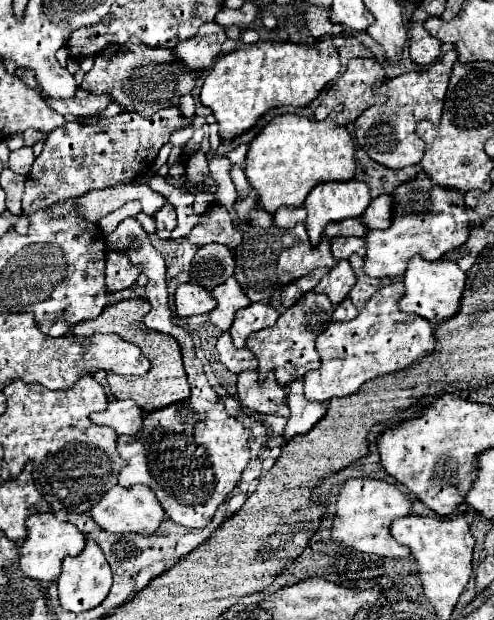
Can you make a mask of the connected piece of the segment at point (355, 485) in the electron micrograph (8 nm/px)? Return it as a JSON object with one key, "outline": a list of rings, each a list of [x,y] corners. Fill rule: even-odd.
{"outline":[[[370,477],[348,479],[340,485],[336,493],[336,515],[330,527],[330,539],[334,543],[342,543],[356,551],[378,555],[378,557],[410,557],[410,549],[400,545],[390,535],[390,523],[398,517],[410,513],[410,497],[400,491],[396,485],[386,481],[376,481]]]}

